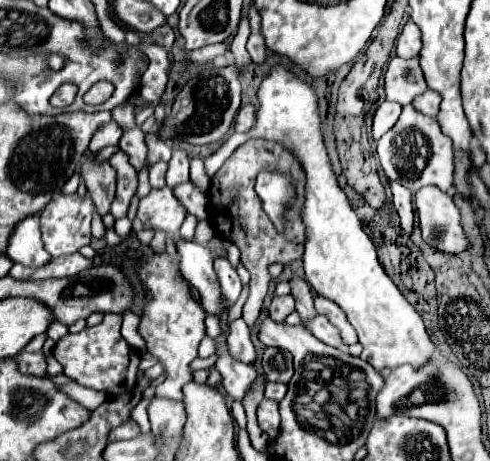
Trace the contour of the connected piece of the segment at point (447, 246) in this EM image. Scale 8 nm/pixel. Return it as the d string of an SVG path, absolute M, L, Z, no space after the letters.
M423 186L415 192L419 228L423 240L441 252L463 252L467 238L461 228L461 216L447 192L437 186Z

